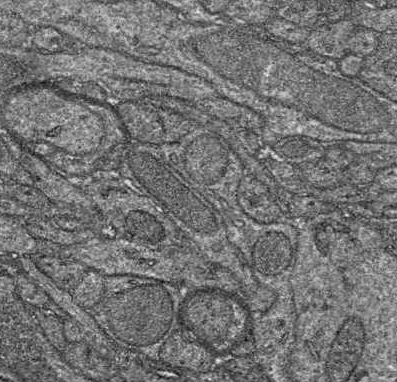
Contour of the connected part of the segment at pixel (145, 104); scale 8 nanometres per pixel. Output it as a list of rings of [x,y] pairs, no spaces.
[[[122,101],[117,109],[129,139],[151,145],[173,143],[188,134],[194,123],[154,101]]]

